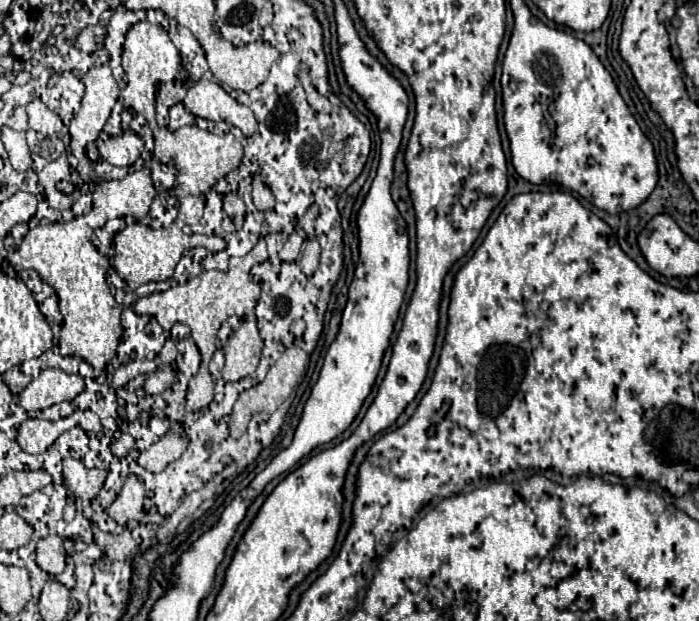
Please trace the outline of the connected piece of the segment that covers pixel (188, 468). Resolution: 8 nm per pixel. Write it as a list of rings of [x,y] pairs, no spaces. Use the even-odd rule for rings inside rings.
[[[175,325],[169,332],[180,353],[179,361],[176,363],[176,371],[180,372],[180,376],[176,376],[170,390],[161,394],[161,396],[154,396],[154,402],[157,408],[161,408],[165,412],[170,421],[175,421],[182,425],[189,444],[181,457],[169,464],[164,471],[153,474],[146,473],[144,470],[144,473],[142,471],[138,474],[138,477],[145,484],[145,513],[158,513],[163,517],[168,517],[181,505],[187,494],[203,487],[205,483],[222,472],[225,466],[231,461],[237,464],[239,470],[243,471],[244,468],[245,471],[248,465],[253,463],[253,460],[259,456],[259,452],[275,440],[275,436],[279,434],[281,424],[283,424],[285,414],[287,414],[290,406],[290,404],[285,402],[283,406],[279,406],[271,414],[265,414],[265,412],[253,414],[251,420],[249,420],[249,426],[247,426],[245,434],[241,438],[233,439],[230,436],[229,419],[232,407],[239,397],[239,387],[234,387],[234,384],[226,383],[223,380],[213,380],[215,383],[215,398],[209,404],[210,406],[195,413],[188,413],[184,407],[184,403],[186,402],[185,397],[187,395],[189,380],[198,372],[201,364],[201,356],[188,326]],[[229,385],[233,385],[233,399],[225,395],[226,390],[230,388]],[[216,416],[222,416],[222,418],[218,419]]]

